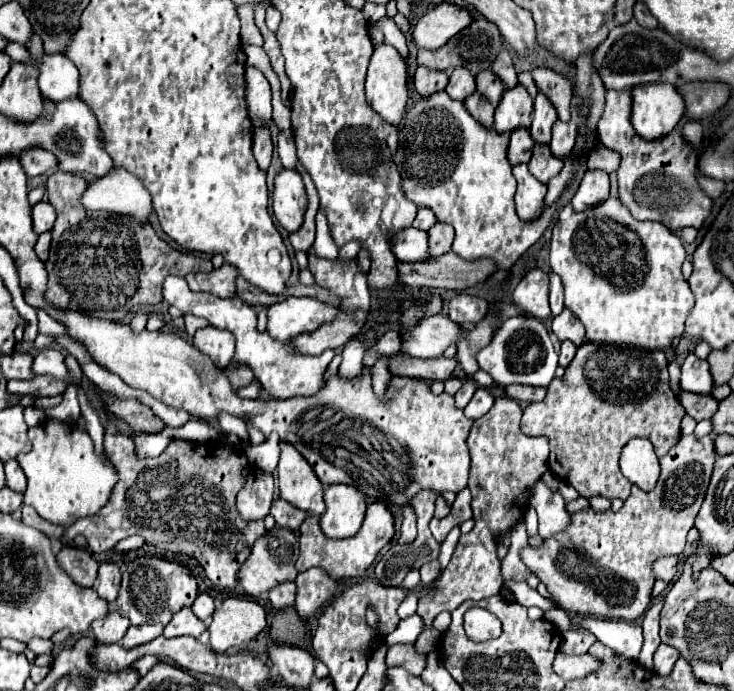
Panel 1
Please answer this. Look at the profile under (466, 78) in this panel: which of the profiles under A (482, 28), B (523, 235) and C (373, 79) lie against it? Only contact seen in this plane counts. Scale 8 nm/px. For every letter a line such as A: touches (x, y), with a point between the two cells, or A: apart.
A: touches (464, 67)
B: touches (452, 97)
C: apart

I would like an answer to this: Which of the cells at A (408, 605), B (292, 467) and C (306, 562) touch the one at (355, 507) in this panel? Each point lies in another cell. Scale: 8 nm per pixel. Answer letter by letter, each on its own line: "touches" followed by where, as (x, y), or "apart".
A: apart
B: touches (323, 501)
C: touches (344, 537)

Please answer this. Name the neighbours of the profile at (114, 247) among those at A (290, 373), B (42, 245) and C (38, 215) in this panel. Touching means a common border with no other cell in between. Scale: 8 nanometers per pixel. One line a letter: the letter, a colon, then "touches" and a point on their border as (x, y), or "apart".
A: touches (165, 278)
B: touches (49, 246)
C: touches (55, 213)

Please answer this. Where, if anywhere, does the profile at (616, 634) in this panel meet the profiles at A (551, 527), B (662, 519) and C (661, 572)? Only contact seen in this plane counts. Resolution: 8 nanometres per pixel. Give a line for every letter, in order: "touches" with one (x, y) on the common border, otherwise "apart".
A: apart
B: touches (605, 618)
C: apart

